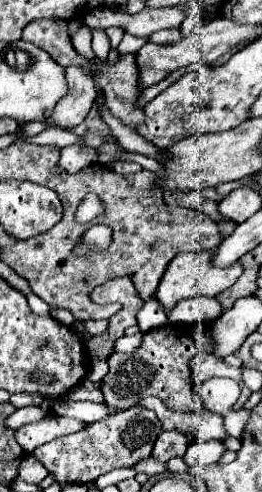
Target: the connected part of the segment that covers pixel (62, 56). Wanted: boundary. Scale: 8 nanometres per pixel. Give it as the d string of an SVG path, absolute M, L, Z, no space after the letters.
M57 19L31 21L23 29L23 41L39 45L63 67L67 67L67 65L91 67L91 63L85 57L77 55L77 51L73 49L73 45L67 37L67 21L57 21Z

